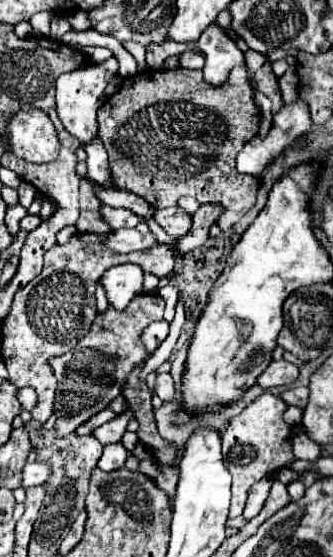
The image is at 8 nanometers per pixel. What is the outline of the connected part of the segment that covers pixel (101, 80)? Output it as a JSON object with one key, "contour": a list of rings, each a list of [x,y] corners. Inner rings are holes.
{"contour":[[[112,57],[104,63],[82,67],[74,73],[64,73],[56,81],[56,105],[58,105],[58,117],[64,125],[64,129],[80,141],[80,145],[90,143],[98,137],[98,123],[96,123],[96,111],[102,97],[104,87],[108,81],[118,73],[118,61]]]}

